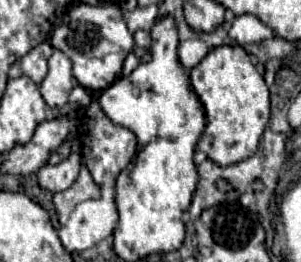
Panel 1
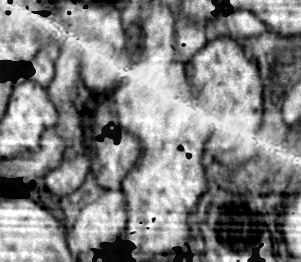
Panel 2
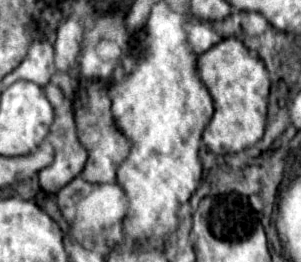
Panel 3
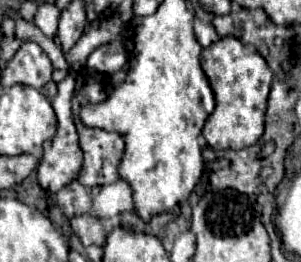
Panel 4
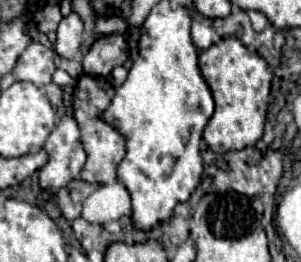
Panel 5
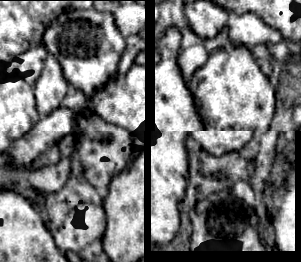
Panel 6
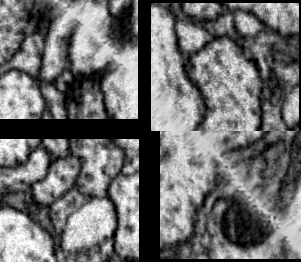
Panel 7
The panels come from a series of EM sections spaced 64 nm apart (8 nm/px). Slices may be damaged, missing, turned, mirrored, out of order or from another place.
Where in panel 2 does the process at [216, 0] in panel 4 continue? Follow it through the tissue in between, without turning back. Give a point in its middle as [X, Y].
[201, 7]

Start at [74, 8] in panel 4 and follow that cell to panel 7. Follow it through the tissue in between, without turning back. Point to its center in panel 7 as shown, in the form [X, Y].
[55, 55]

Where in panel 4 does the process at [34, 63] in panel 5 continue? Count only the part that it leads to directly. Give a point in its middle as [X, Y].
[32, 66]

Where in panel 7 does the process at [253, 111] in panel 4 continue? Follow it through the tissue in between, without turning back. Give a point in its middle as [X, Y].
[231, 87]

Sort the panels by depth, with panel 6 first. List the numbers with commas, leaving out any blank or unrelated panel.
6, 1, 2, 7, 3, 5, 4

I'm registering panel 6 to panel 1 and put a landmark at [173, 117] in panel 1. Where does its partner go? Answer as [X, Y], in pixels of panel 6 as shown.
[177, 117]

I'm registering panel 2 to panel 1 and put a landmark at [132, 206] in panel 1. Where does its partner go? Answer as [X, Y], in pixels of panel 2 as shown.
[138, 210]

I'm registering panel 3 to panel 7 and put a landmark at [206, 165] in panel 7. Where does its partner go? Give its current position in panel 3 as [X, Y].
[191, 165]

